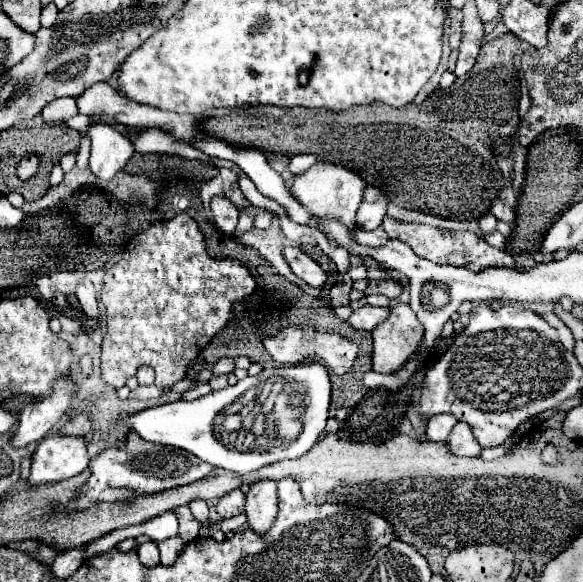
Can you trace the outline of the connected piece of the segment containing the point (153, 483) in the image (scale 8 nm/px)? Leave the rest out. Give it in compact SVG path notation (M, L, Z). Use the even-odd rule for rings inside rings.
M130 432L126 436L124 448L108 448L100 452L90 462L90 470L92 470L92 476L86 480L80 498L70 504L74 510L86 510L100 500L118 502L118 500L132 498L134 494L152 494L152 492L162 492L168 488L192 484L208 476L214 470L214 466L210 466L208 462L202 462L194 454L188 454L180 448L144 442L138 434Z

